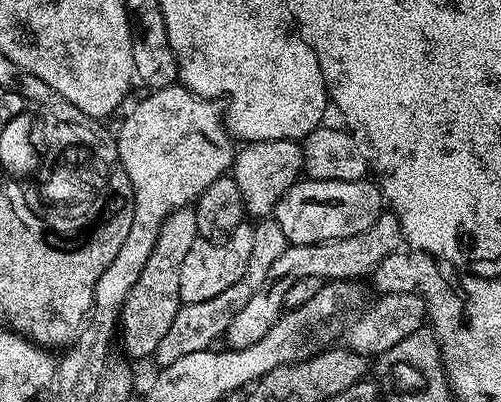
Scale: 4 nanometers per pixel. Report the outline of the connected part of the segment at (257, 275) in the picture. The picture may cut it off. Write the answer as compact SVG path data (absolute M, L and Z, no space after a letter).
M263 217L254 224L253 249L249 256L249 265L245 265L245 273L225 289L225 293L217 293L217 297L209 297L209 301L197 301L196 303L184 303L180 306L177 317L173 317L173 325L169 325L169 333L161 337L161 345L157 345L153 356L154 362L159 362L160 368L168 367L173 361L185 357L185 353L197 353L208 350L212 346L214 339L222 340L227 333L228 325L245 309L245 304L249 302L249 297L265 281L269 269L285 253L288 247L285 233L281 233L281 227L273 217Z

